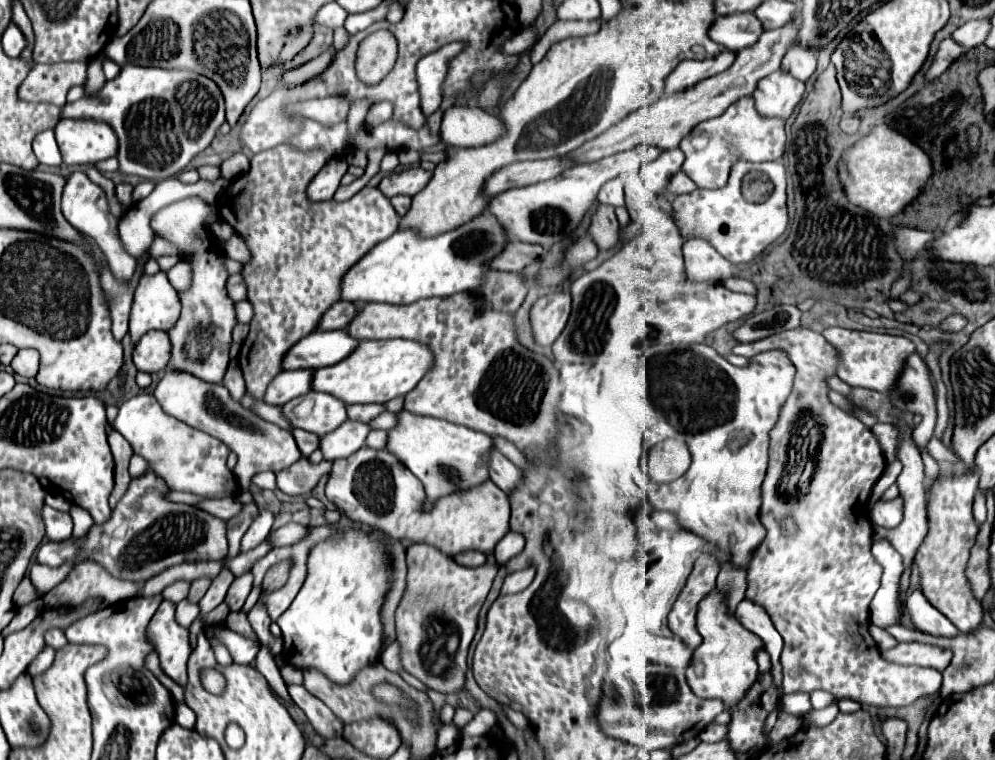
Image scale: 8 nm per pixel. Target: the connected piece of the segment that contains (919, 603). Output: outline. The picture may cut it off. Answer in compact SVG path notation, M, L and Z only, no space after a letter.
M915 590L905 604L913 620L913 626L917 630L933 636L947 636L947 638L953 638L959 634L959 630L923 596L921 590Z

